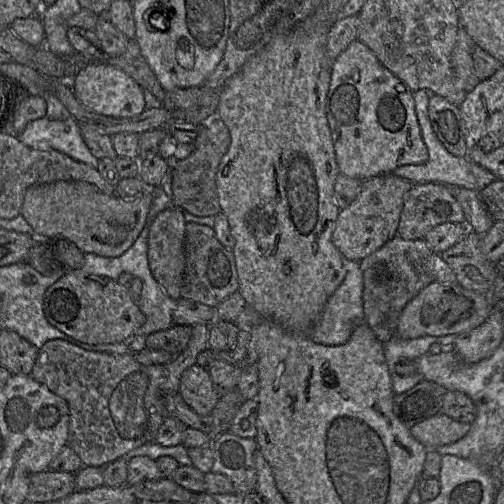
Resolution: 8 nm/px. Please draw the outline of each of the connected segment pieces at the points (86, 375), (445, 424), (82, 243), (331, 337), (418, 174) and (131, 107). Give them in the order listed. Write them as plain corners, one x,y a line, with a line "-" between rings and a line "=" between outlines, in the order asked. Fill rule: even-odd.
193,325
192,336
182,353
166,364
150,366
139,363
130,351
123,354
88,351
65,340
53,339
38,350
30,375
67,402
70,410
67,445
80,457
83,466
103,467
155,441
159,427
168,417
162,403
162,392
179,391
184,371
197,364
198,355
208,349
209,335
210,325
=
437,413
410,427
410,432
427,449
436,449
460,440
468,433
470,427
469,423
=
56,181
30,186
24,196
21,214
37,237
66,239
83,253
118,257
137,240
153,203
153,194
145,189
135,198
106,195
98,187
83,181
=
343,257
343,265
345,269
343,280
329,297
318,319
307,332
307,336
315,343
323,345
344,344
349,340
356,325
364,322
363,274
360,262
347,260
=
415,91
413,92
413,97
418,123
421,128
422,139
428,150
428,160
422,165
399,166
392,172
392,174
408,180
412,184
441,183
446,186
457,186
479,191
476,178
470,168
472,161
467,157
457,157
449,153
434,133
428,115
429,98
426,91
=
95,60
83,67
70,81
78,101
89,110
113,118
131,118
145,109
142,87
120,68
107,61

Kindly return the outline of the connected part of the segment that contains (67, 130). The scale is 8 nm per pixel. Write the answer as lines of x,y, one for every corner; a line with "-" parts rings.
43,94
47,101
47,112
43,118
36,119
28,123
24,131
18,135
18,139
26,146
40,150
57,150
83,162
92,168
97,169
99,159
97,159
86,145
80,129
80,123
69,113
63,103
53,94

